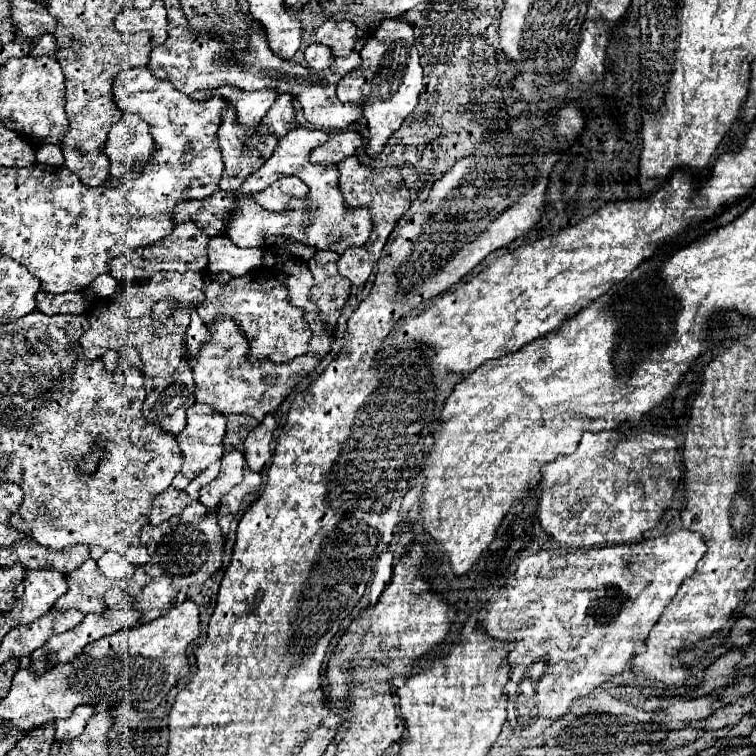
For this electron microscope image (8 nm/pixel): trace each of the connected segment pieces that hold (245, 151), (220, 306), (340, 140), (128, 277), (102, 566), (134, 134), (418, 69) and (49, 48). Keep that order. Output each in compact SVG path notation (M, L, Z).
M227 103L227 111L223 113L223 121L219 127L219 145L221 145L221 153L223 153L223 163L225 163L225 171L219 181L219 187L223 191L237 191L243 185L243 181L251 173L255 173L273 155L277 139L273 135L259 137L257 131L247 131L247 127L243 127L235 121L235 111Z
M249 273L243 277L231 279L227 285L209 283L205 289L205 305L199 307L199 317L205 323L219 319L221 315L229 315L239 323L245 339L249 341L247 361L275 361L285 363L299 355L305 355L311 341L311 327L305 319L305 311L297 309L287 299L287 289L273 275L267 273Z
M357 131L331 133L327 143L323 143L311 151L311 163L333 163L333 165L337 165L339 161L353 155L361 143L363 143L363 139Z
M187 221L175 227L175 231L167 237L163 237L161 241L155 241L147 247L139 247L133 253L129 253L127 257L115 257L109 263L109 275L113 275L117 281L133 281L135 279L145 279L157 271L179 271L179 273L187 273L187 271L203 271L207 267L207 243L211 237L203 235L195 223Z
M105 553L97 561L97 565L99 565L99 571L109 579L125 579L125 577L133 575L133 571L135 571L135 565L119 553Z
M135 111L122 113L121 121L111 127L109 139L105 143L105 153L111 161L111 179L123 179L133 167L135 159L145 159L147 163L155 151L147 123L139 119Z
M385 19L361 49L361 71L345 75L337 83L337 97L343 103L363 103L369 141L365 151L375 157L383 151L389 137L401 127L405 117L415 109L423 91L423 67L413 39L413 27L399 19Z
M43 35L37 43L35 43L35 47L33 47L33 51L30 52L30 56L32 57L43 57L43 55L47 55L47 57L57 57L57 39L55 39L55 35Z

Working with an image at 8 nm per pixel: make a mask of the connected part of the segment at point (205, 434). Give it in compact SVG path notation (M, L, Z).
M193 403L187 409L187 425L175 439L183 455L181 473L189 481L223 455L225 429L227 419L219 411L201 403Z

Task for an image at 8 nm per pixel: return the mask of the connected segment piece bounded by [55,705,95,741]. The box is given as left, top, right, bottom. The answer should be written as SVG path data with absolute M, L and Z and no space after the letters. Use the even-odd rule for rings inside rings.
M79 705L69 719L59 719L59 721L55 721L55 727L57 727L55 739L57 739L57 741L63 741L63 739L73 739L73 737L81 735L83 729L85 729L85 725L87 725L87 719L89 719L93 713L95 713L93 705Z

